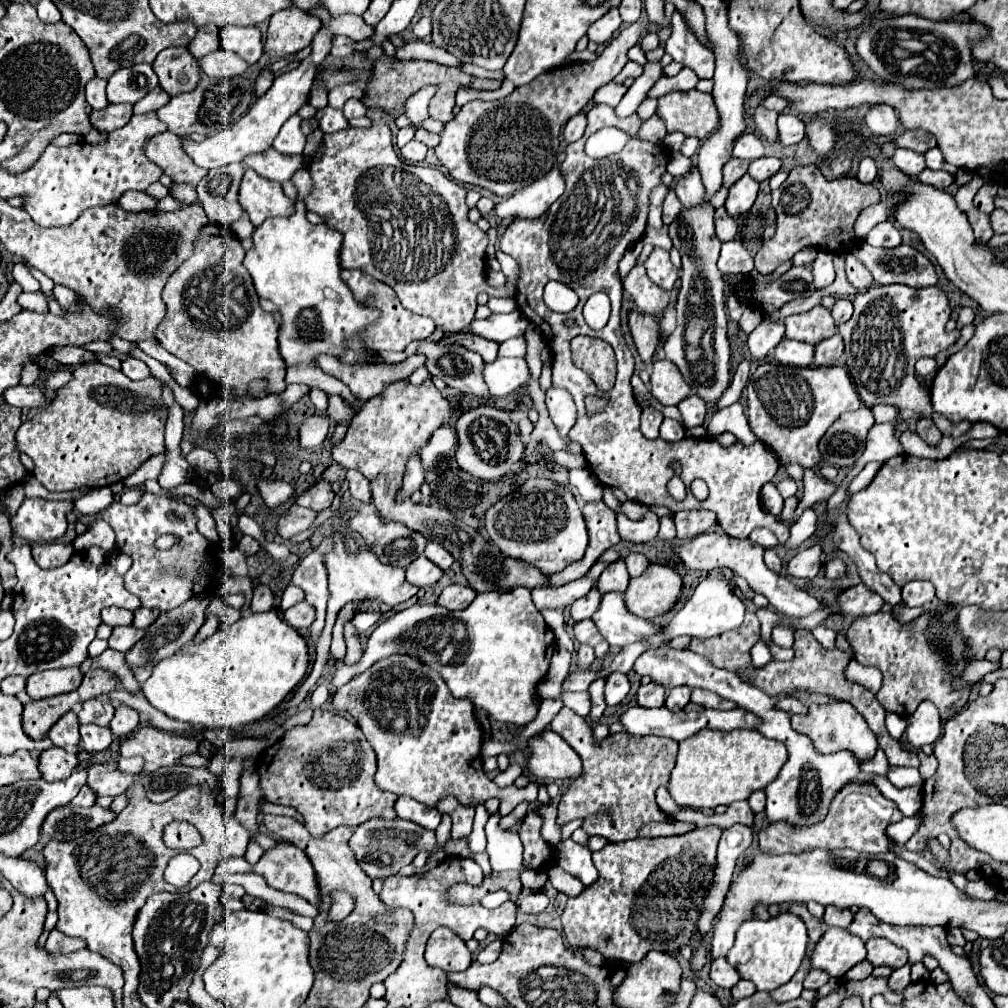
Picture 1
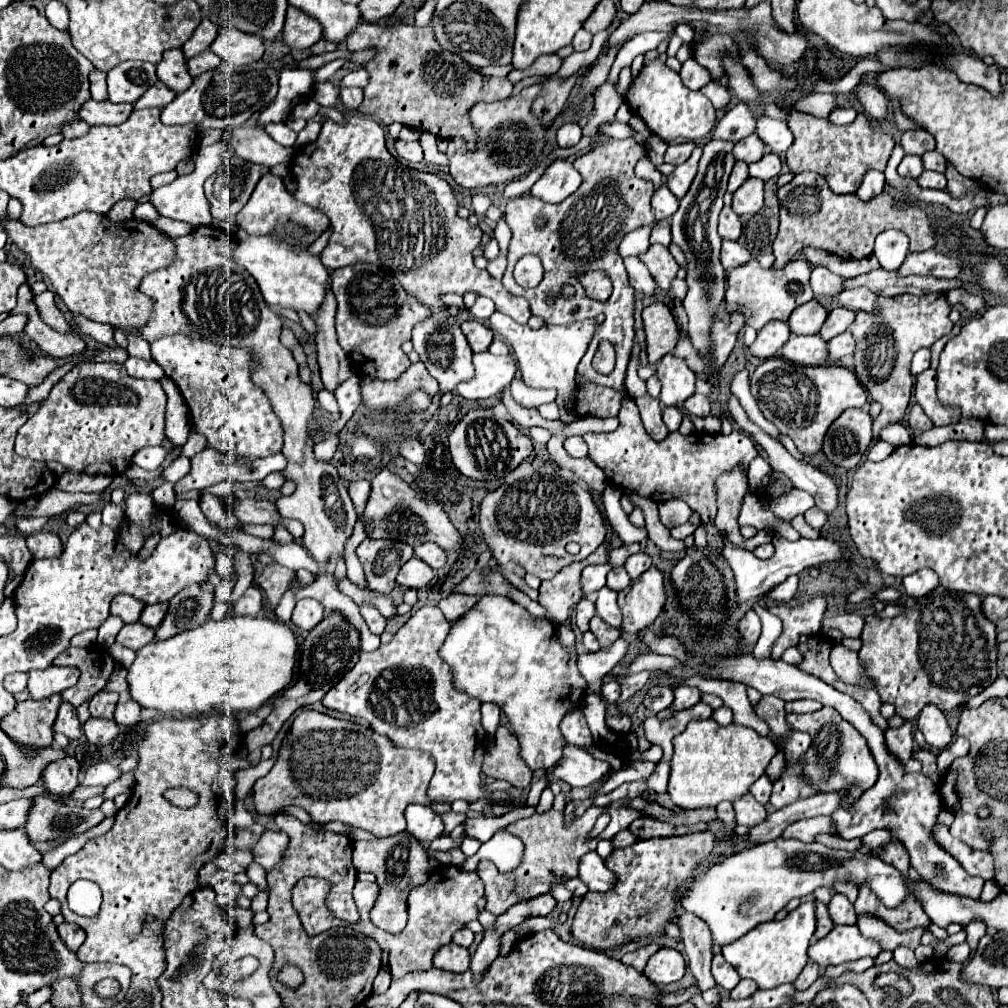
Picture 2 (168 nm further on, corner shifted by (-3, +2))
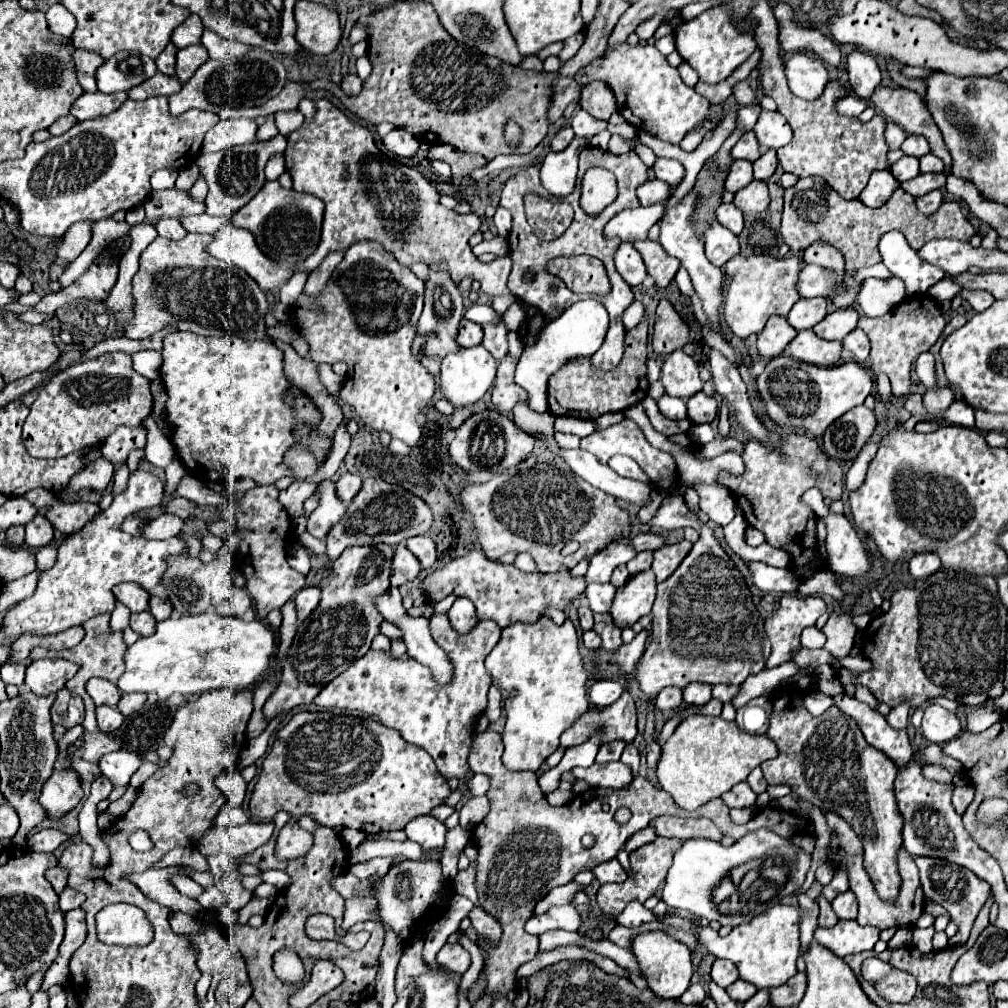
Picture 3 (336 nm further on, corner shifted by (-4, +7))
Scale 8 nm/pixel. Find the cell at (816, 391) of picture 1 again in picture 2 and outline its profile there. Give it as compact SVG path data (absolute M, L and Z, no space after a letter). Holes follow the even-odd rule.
M765 359L755 369L751 375L751 395L757 399L765 419L769 419L781 435L791 437L797 449L809 457L821 451L829 425L845 409L867 405L867 391L863 391L853 371L837 365L803 367L785 359Z

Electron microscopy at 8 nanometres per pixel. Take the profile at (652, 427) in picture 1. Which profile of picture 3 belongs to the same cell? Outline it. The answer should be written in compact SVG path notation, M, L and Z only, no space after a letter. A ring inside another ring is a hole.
M646 396L642 400L642 406L644 406L644 410L646 410L646 414L648 414L650 424L654 426L654 430L658 430L658 432L662 432L666 436L686 434L690 430L690 420L688 418L686 420L670 420L670 418L662 416L662 412L658 410L658 404L650 396Z

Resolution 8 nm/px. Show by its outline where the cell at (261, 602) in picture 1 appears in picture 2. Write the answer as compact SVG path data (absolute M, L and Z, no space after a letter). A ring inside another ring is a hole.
M251 585L245 591L245 595L235 603L233 611L237 615L249 615L249 617L261 615L261 611L263 611L263 593L261 593L261 589L255 587L255 585Z

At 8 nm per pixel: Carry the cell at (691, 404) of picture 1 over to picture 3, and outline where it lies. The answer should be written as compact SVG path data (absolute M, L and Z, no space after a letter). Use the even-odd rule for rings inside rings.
M698 392L688 400L688 418L694 424L712 422L716 418L716 414L718 414L718 406L716 406L716 400L712 396Z

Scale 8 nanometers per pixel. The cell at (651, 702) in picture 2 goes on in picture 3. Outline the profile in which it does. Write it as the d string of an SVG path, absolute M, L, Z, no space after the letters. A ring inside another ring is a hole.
M664 688L656 698L656 708L662 712L676 712L680 706L682 706L680 688Z

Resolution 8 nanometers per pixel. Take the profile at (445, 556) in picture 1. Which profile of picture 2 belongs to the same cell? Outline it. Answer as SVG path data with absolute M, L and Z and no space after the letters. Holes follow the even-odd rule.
M423 543L415 547L415 555L419 559L423 559L427 565L431 565L433 569L441 569L447 563L447 553L435 545L435 543Z

